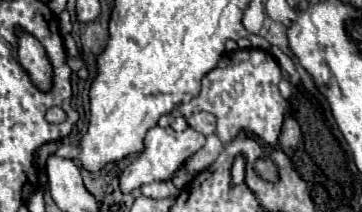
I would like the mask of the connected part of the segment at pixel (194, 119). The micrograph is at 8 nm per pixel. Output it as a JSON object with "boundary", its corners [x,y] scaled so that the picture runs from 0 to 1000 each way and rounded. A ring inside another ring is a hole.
{"boundary":[[[536,528],[519,557],[519,594],[558,623],[564,642],[580,642],[597,623],[597,547],[586,547],[580,528]]]}

